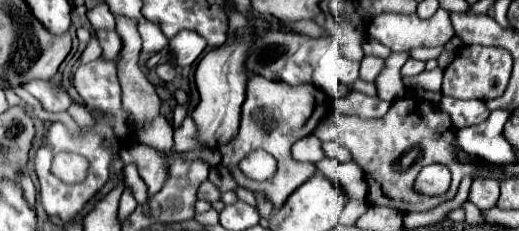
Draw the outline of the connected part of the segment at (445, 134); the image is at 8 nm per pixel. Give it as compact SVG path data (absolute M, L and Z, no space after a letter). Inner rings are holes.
M403 96L395 100L387 116L379 120L363 120L357 116L333 116L329 120L323 120L319 124L319 130L315 128L313 134L321 142L341 142L351 152L353 160L367 174L369 200L373 204L383 204L407 214L427 212L439 206L441 202L451 200L457 194L461 180L477 170L477 164L481 162L479 156L471 156L469 162L461 162L457 158L459 146L455 144L455 132L457 126L439 104L431 104L419 96ZM435 162L445 164L451 170L451 186L443 196L425 196L415 190L415 178L423 166Z

